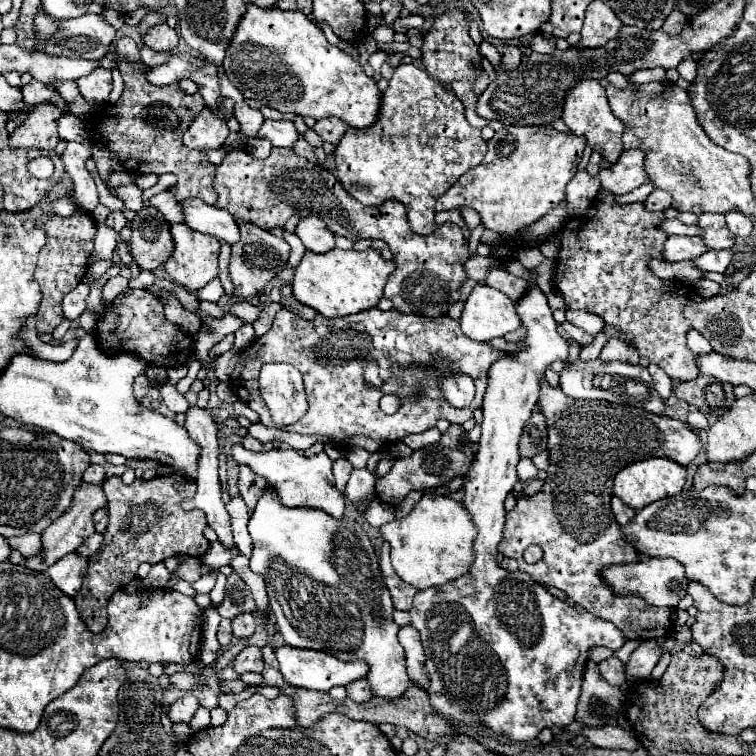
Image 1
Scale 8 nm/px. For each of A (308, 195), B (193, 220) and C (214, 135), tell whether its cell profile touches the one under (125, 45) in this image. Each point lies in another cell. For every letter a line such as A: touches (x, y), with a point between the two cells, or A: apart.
A: touches (213, 186)
B: touches (198, 198)
C: touches (189, 128)

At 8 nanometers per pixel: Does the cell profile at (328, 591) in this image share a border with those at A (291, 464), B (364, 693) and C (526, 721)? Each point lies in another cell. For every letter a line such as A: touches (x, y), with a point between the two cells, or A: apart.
A: touches (300, 505)
B: touches (370, 686)
C: touches (394, 620)

